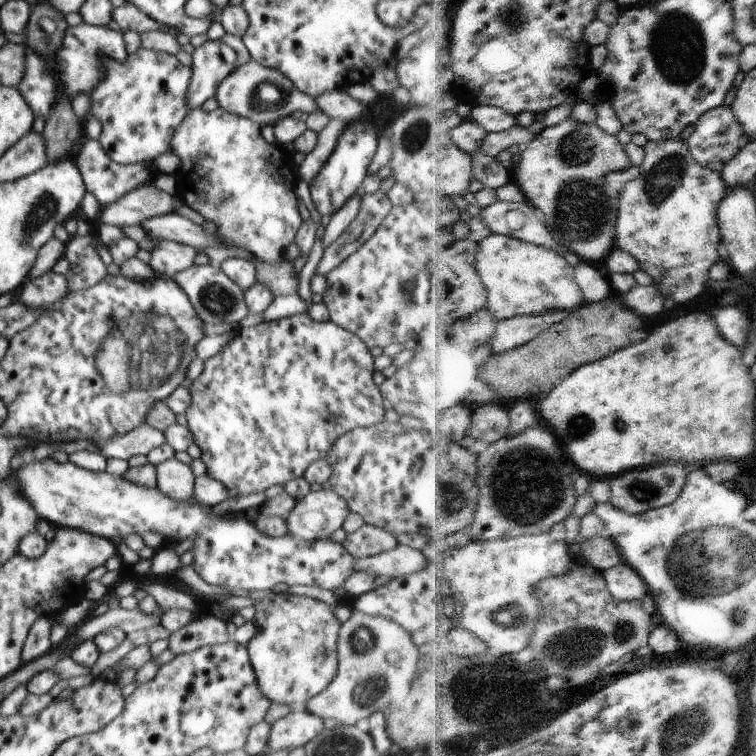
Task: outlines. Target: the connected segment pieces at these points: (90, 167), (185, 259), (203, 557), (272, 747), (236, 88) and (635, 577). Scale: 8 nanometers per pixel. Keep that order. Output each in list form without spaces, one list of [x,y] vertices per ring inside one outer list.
[[[98,139],[82,140],[84,145],[80,152],[72,158],[74,164],[80,169],[88,192],[92,192],[98,199],[100,208],[115,203],[120,197],[124,196],[130,189],[150,184],[154,172],[148,170],[142,163],[129,165],[118,164],[114,162],[103,149]]]
[[[157,240],[160,241],[160,245],[156,250],[150,251],[152,259],[148,264],[158,272],[160,278],[173,281],[167,277],[184,272],[194,265],[194,257],[198,253],[194,247],[172,241]]]
[[[31,456],[25,458],[25,463],[22,464],[21,468],[11,469],[11,482],[19,493],[34,507],[34,510],[38,513],[38,516],[48,521],[54,528],[59,527],[68,527],[71,529],[78,529],[81,531],[86,531],[87,533],[104,537],[114,541],[116,543],[123,542],[127,536],[130,534],[138,534],[140,536],[144,534],[158,534],[164,536],[166,543],[168,544],[178,544],[183,540],[188,540],[189,538],[196,538],[194,542],[193,551],[193,567],[195,571],[205,580],[208,584],[212,586],[221,586],[222,588],[234,588],[240,590],[270,590],[274,584],[280,584],[284,582],[288,586],[294,584],[306,584],[306,586],[320,586],[320,588],[326,588],[328,590],[334,591],[336,588],[343,586],[344,581],[354,572],[355,570],[355,558],[346,550],[340,543],[334,543],[330,538],[318,539],[312,542],[308,542],[296,537],[293,537],[290,534],[283,536],[282,538],[270,538],[264,536],[259,530],[255,527],[254,523],[248,522],[243,514],[224,514],[220,518],[210,518],[211,509],[200,506],[196,504],[196,501],[192,498],[190,501],[184,503],[183,501],[177,501],[169,496],[166,496],[160,489],[153,488],[149,489],[143,487],[142,485],[137,485],[131,483],[130,481],[124,480],[121,476],[109,474],[106,471],[92,472],[86,470],[85,468],[76,466],[73,462],[69,460],[66,462],[58,462],[52,457],[47,457],[42,460],[35,460]]]
[[[298,708],[271,725],[267,748],[270,752],[304,747],[325,729],[323,719]]]
[[[254,60],[239,66],[222,80],[215,98],[220,108],[225,111],[259,122],[261,125],[273,125],[284,117],[290,117],[296,110],[312,114],[317,109],[316,101],[298,90],[285,74]]]
[[[620,564],[604,574],[618,600],[633,601],[651,594],[649,582],[632,565]]]

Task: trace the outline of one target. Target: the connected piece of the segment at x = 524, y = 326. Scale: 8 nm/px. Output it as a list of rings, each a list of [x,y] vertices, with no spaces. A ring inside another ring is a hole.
[[[552,311],[544,316],[516,317],[500,322],[498,330],[490,341],[493,348],[493,356],[522,348],[546,329],[562,322],[570,314],[574,313]]]

